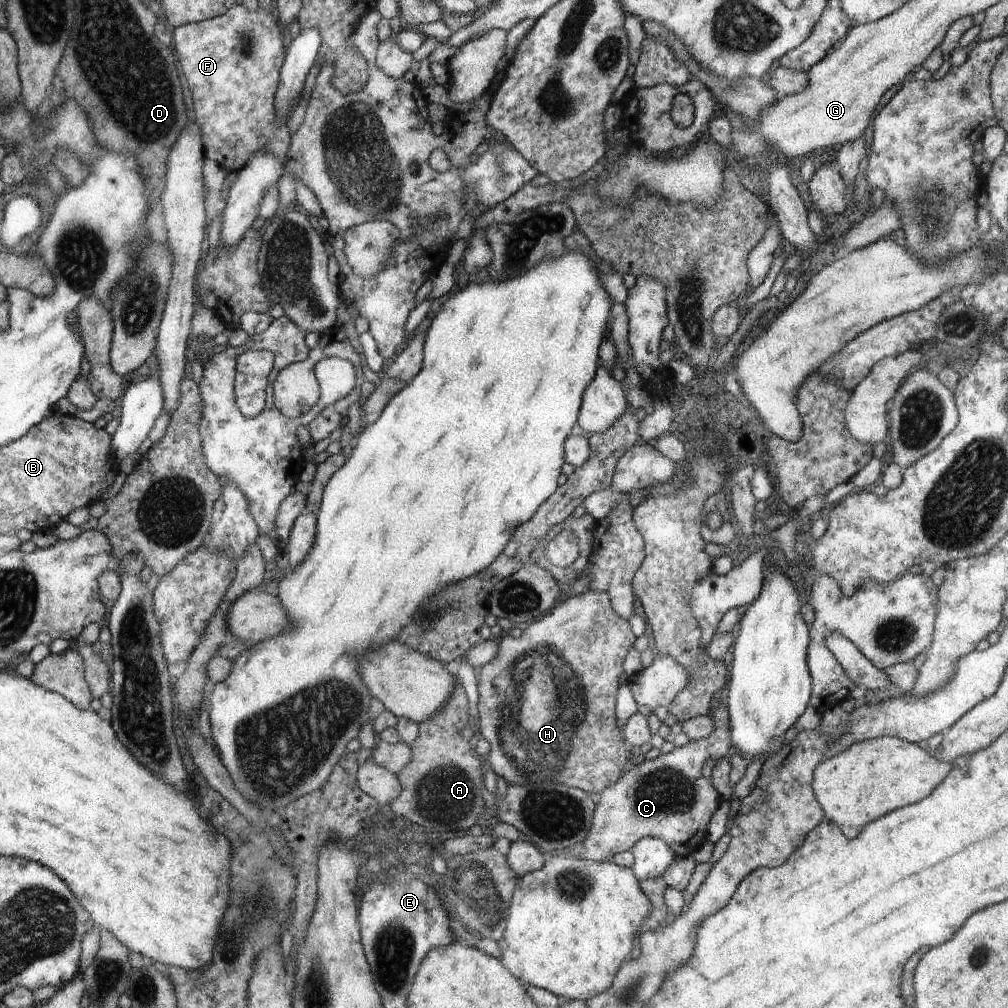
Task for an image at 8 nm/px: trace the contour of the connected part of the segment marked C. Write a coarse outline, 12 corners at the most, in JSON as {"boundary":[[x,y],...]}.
{"boundary":[[715,730],[600,793],[572,856],[600,863],[645,837],[687,858],[722,802],[702,775],[731,750]]}

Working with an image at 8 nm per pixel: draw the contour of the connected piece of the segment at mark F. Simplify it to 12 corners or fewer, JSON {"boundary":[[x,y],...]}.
{"boundary":[[259,7],[171,29],[204,155],[283,166],[287,52]]}

